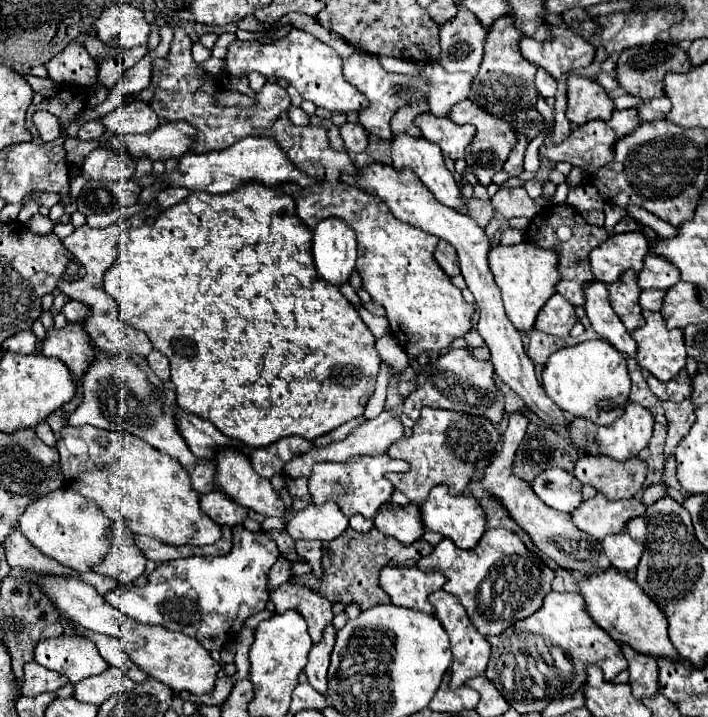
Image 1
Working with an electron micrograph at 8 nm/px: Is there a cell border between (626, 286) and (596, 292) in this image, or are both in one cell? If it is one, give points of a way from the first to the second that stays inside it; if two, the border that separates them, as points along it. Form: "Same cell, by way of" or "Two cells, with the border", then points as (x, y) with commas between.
Two cells, with the border (607, 285), (612, 308), (614, 308), (620, 320), (622, 320), (624, 326), (630, 331)

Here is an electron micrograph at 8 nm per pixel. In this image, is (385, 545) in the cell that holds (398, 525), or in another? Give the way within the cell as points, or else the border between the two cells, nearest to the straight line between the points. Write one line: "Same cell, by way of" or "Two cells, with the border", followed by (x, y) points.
Two cells, with the border (375, 527), (380, 529), (380, 532), (393, 536), (404, 546), (410, 546), (416, 540), (422, 539)

